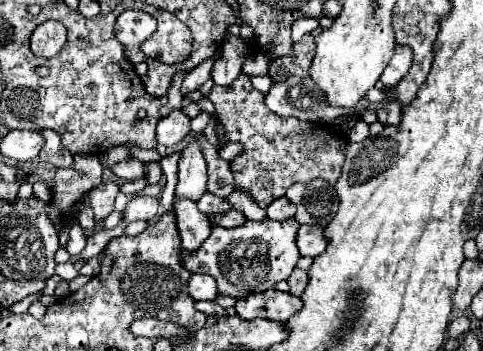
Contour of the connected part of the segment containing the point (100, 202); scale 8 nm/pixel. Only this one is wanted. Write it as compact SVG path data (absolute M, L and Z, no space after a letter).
M102 182L100 186L94 188L94 192L90 192L90 206L94 208L96 222L106 218L114 210L114 200L118 192L120 186L116 182Z

